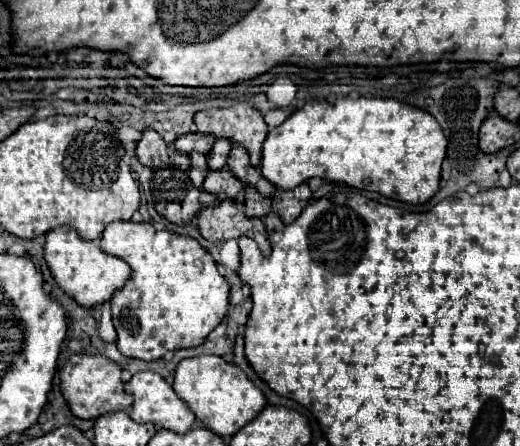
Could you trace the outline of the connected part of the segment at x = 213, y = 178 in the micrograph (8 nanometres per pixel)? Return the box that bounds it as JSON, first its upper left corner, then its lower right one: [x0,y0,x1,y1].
[202,170,244,204]

